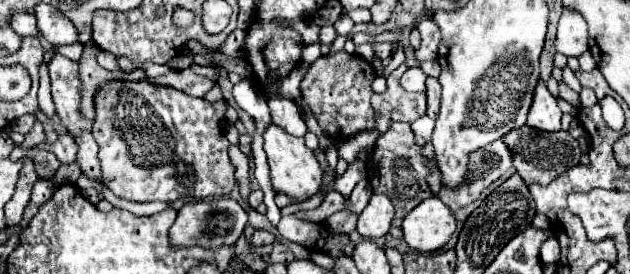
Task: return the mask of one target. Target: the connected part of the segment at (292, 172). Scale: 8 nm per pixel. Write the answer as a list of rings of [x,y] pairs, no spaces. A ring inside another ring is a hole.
[[[270,123],[264,133],[264,151],[268,155],[270,165],[270,177],[276,193],[284,193],[294,197],[294,201],[304,201],[310,195],[314,195],[322,185],[322,169],[316,161],[314,153],[304,145],[304,137],[290,137],[282,127]]]

